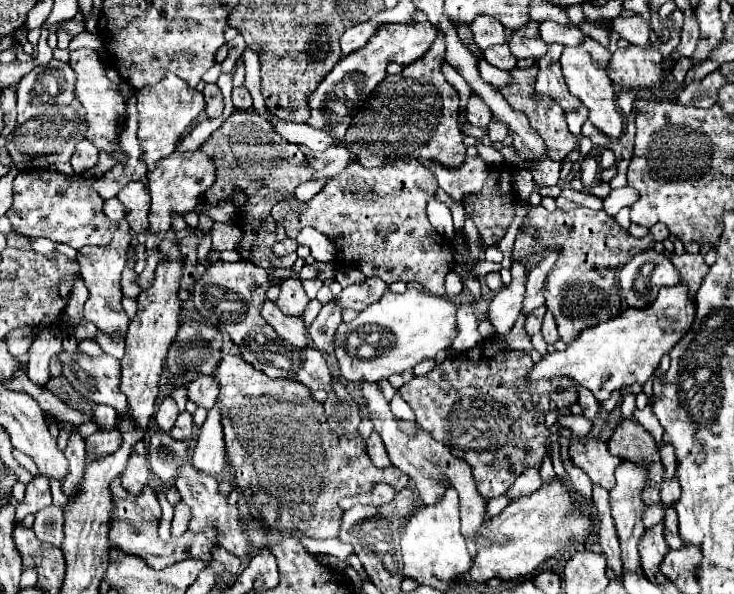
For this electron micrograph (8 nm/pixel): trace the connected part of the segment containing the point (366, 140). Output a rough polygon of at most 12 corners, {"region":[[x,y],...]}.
{"region":[[429,53],[387,75],[343,139],[383,167],[465,163],[459,93]]}

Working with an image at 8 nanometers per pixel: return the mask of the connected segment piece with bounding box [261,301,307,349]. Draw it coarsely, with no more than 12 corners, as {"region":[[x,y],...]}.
{"region":[[265,301],[261,315],[285,343],[307,347],[303,317]]}

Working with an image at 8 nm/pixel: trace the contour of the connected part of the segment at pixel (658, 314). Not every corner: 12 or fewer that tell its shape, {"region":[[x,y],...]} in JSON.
{"region":[[683,283],[543,355],[527,379],[569,377],[605,401],[643,385],[691,327]]}

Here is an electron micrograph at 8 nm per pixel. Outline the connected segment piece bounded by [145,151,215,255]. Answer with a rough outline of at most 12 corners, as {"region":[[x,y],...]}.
{"region":[[203,151],[173,153],[147,175],[145,253],[159,253],[215,181]]}

